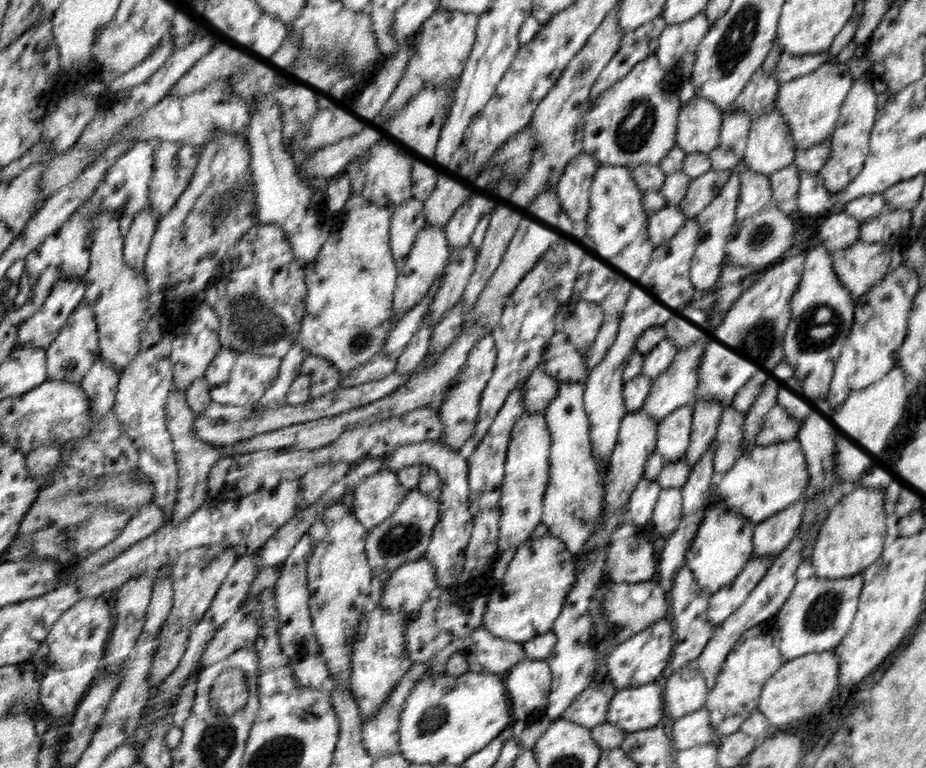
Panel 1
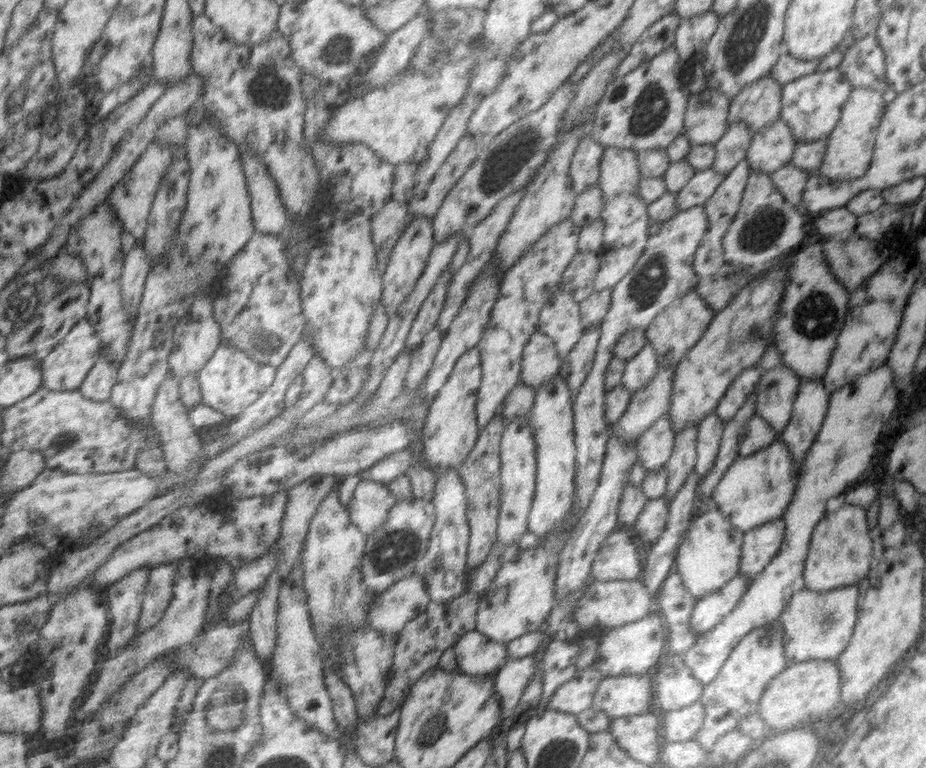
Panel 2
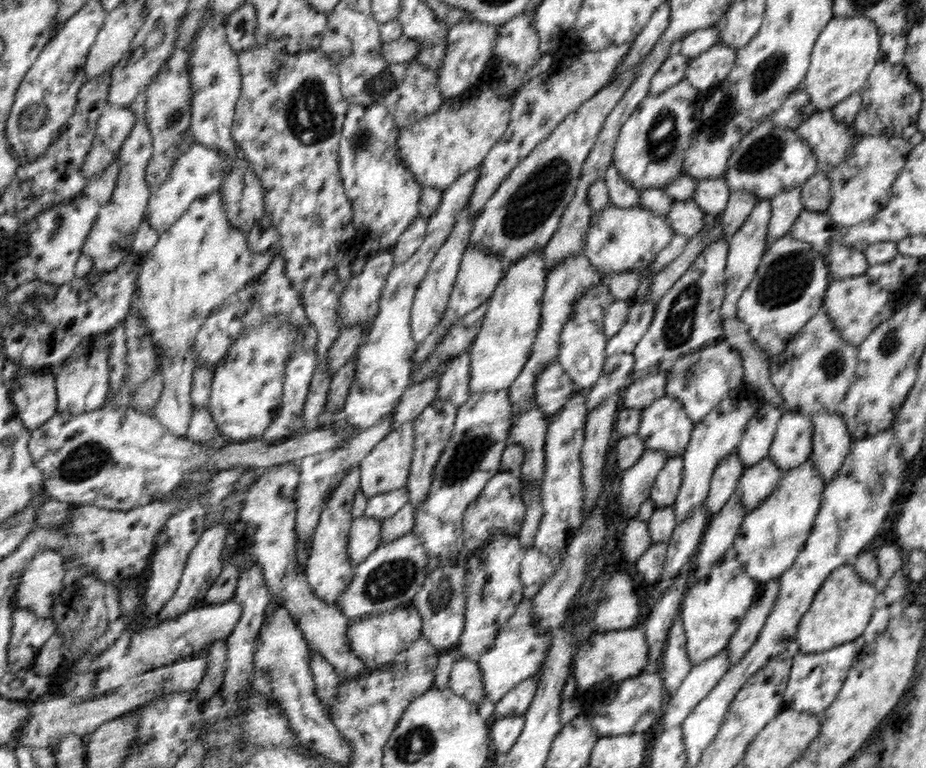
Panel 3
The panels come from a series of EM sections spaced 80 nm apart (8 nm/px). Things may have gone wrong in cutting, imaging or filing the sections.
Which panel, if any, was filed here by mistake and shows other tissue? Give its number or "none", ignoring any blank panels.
none

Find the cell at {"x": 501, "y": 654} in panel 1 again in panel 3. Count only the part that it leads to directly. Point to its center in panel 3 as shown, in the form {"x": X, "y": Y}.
{"x": 467, "y": 682}

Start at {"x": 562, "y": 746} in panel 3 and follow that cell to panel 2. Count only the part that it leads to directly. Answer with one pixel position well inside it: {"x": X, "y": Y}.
{"x": 575, "y": 697}

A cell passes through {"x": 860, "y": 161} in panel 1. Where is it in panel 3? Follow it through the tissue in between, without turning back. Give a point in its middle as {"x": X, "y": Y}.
{"x": 861, "y": 188}

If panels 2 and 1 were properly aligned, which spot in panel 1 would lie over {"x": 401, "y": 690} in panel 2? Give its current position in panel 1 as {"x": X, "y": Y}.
{"x": 399, "y": 674}

